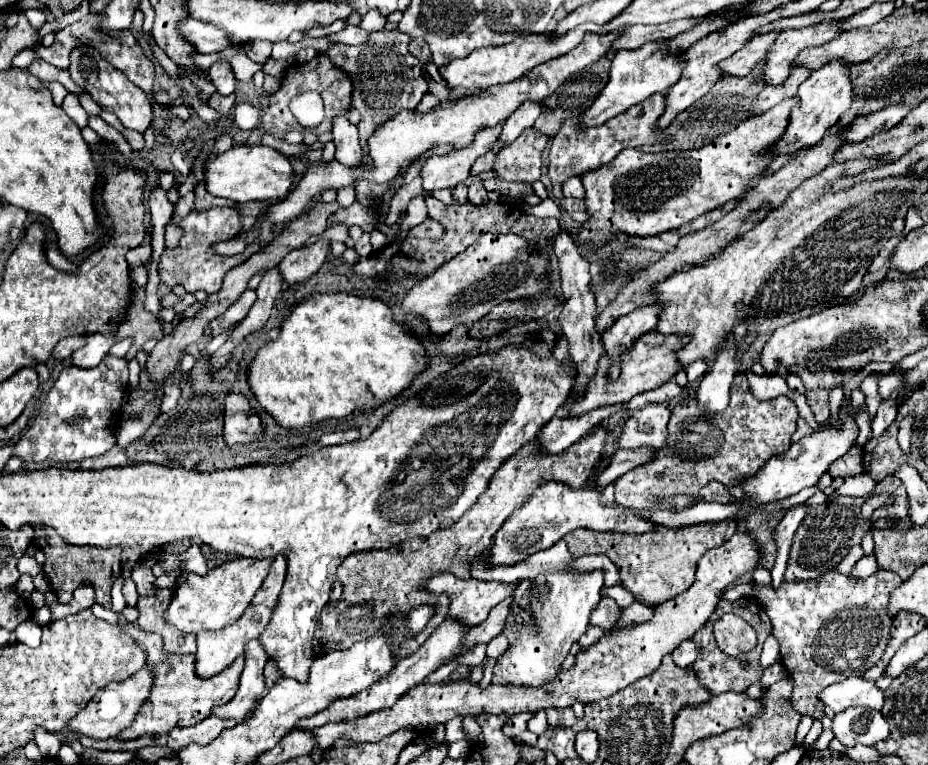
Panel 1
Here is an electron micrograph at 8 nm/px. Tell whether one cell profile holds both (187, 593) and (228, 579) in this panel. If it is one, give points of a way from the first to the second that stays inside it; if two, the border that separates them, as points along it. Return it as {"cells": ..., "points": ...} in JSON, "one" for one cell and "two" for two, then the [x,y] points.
{"cells":"one","points":[[211,598]]}

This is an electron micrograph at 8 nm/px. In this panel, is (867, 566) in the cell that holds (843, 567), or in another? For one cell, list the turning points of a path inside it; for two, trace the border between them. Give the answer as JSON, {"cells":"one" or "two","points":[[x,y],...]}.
{"cells":"two","points":[[851,575],[851,572],[856,566],[856,564],[866,555]]}

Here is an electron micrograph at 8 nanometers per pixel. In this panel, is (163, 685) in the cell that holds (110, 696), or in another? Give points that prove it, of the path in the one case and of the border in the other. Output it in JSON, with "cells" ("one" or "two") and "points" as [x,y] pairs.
{"cells":"two","points":[[119,735],[129,725],[132,725],[136,714],[140,711],[141,705],[144,704],[146,698],[150,695],[153,684],[153,671],[146,665]]}

